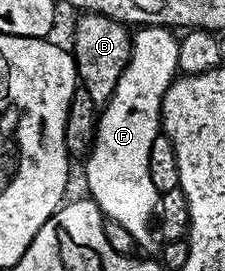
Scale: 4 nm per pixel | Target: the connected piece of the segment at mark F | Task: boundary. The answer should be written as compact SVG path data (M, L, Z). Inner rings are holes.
M160 25L141 27L132 34L133 50L129 62L119 75L115 91L110 95L99 113L97 135L92 149L89 151L85 165L85 185L88 196L100 207L102 214L108 220L117 221L124 230L134 236L136 244L143 247L155 241L155 233L149 230L149 220L154 220L159 209L159 194L155 183L151 183L151 171L147 171L147 155L151 155L151 143L159 135L161 129L161 104L163 95L168 91L170 83L178 76L177 56L178 38L174 30Z

